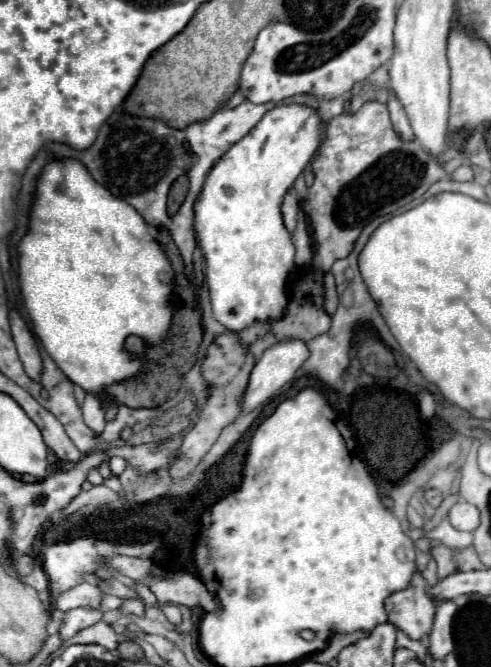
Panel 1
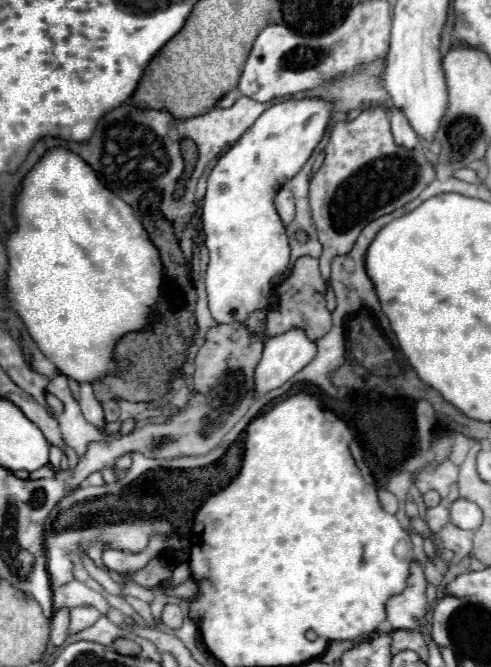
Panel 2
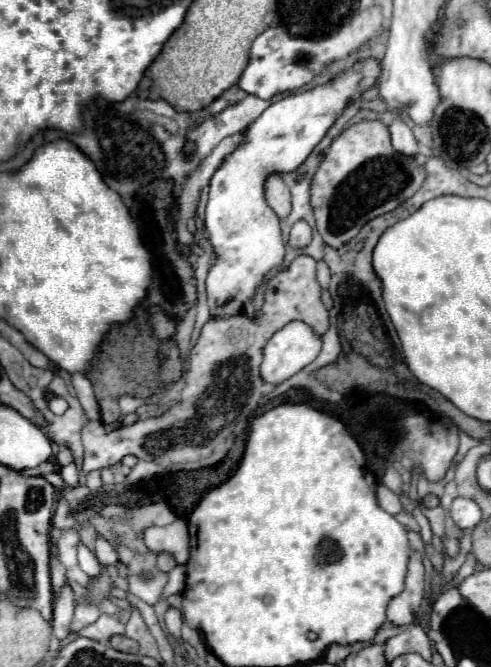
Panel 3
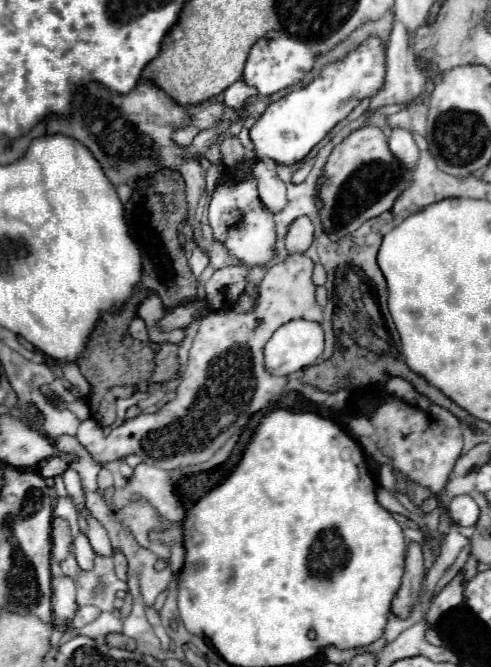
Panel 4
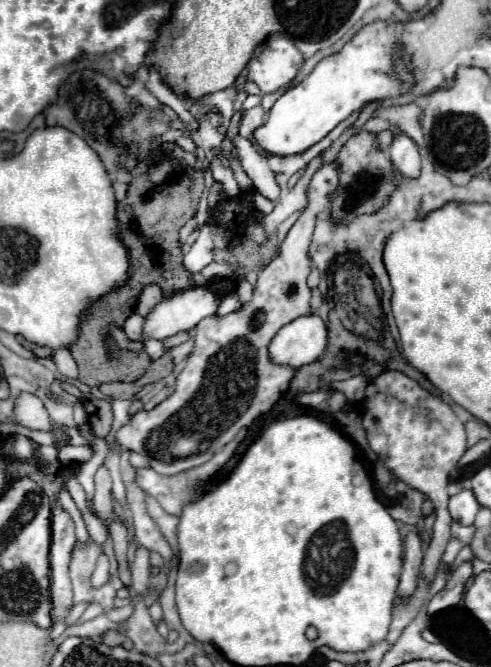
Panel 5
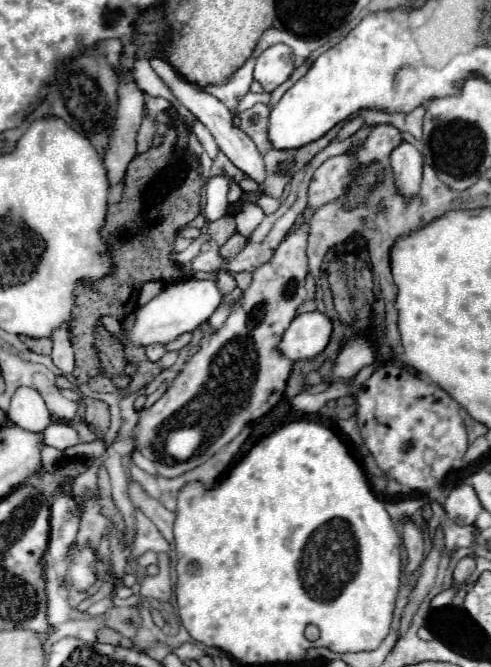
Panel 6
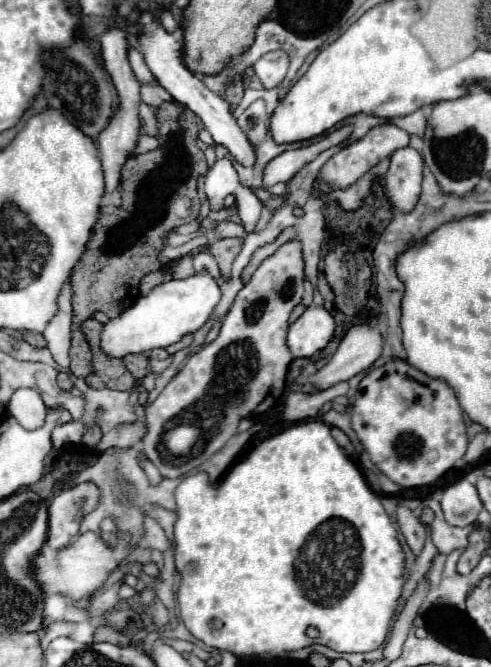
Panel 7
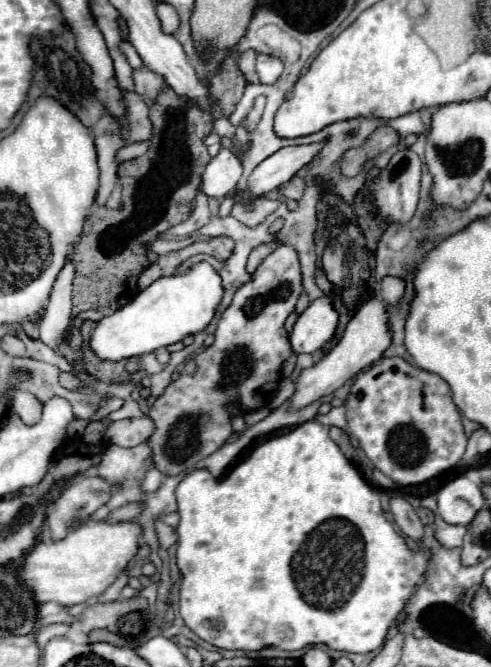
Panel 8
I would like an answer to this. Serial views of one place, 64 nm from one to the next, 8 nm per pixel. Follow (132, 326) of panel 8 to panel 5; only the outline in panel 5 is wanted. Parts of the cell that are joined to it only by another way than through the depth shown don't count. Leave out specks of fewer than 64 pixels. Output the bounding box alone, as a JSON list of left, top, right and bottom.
[144,288,218,340]

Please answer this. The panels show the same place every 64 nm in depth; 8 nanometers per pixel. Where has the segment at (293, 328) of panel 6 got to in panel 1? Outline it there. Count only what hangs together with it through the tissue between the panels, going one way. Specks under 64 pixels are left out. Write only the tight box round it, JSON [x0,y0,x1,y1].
[240,340,310,414]

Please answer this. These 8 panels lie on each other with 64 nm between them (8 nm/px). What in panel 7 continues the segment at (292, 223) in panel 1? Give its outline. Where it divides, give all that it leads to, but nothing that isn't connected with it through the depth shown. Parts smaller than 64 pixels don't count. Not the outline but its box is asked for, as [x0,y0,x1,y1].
[140,12,256,166]

